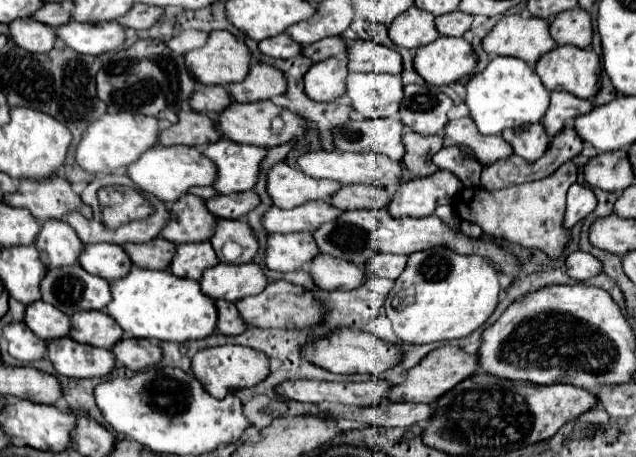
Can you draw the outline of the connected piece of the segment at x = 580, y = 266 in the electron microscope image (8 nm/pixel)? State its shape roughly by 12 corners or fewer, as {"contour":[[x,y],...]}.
{"contour":[[571,253],[565,259],[567,275],[577,281],[599,275],[597,257]]}

